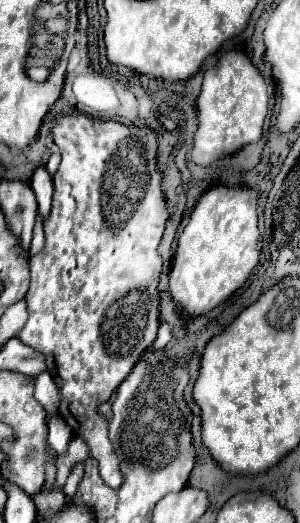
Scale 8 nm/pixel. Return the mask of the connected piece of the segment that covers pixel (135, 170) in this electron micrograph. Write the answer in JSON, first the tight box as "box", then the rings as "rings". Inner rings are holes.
{"box":[17,114,167,488],"rings":[[[71,114],[71,116],[61,116],[55,120],[55,126],[51,130],[53,134],[53,142],[59,146],[61,150],[61,164],[59,170],[53,176],[53,184],[55,184],[55,194],[53,194],[53,204],[51,204],[51,212],[49,216],[43,220],[43,230],[45,230],[45,248],[31,256],[29,266],[31,266],[31,286],[29,292],[25,296],[27,300],[27,312],[29,318],[25,322],[25,326],[21,328],[21,332],[17,334],[17,338],[23,344],[29,344],[31,348],[43,352],[43,356],[47,358],[47,366],[51,370],[51,374],[61,380],[59,390],[61,396],[65,400],[65,404],[61,404],[59,408],[59,416],[71,426],[71,430],[75,432],[75,436],[83,438],[91,450],[91,456],[99,462],[99,470],[101,470],[101,478],[105,480],[105,484],[109,484],[111,488],[119,488],[123,484],[123,476],[121,476],[121,468],[119,468],[119,460],[113,452],[113,444],[109,444],[107,438],[107,420],[97,412],[99,406],[103,402],[109,400],[109,396],[113,394],[113,390],[127,378],[127,374],[131,372],[131,368],[135,366],[135,362],[139,360],[139,356],[153,344],[155,336],[157,336],[157,328],[159,328],[159,292],[157,292],[157,284],[159,284],[159,274],[161,274],[161,256],[157,252],[157,246],[161,242],[163,230],[165,230],[165,222],[167,222],[167,206],[165,206],[165,198],[163,198],[163,190],[161,190],[161,170],[157,168],[157,146],[159,146],[159,134],[153,132],[147,126],[123,126],[119,122],[105,122],[105,120],[97,120],[85,114]]]}

